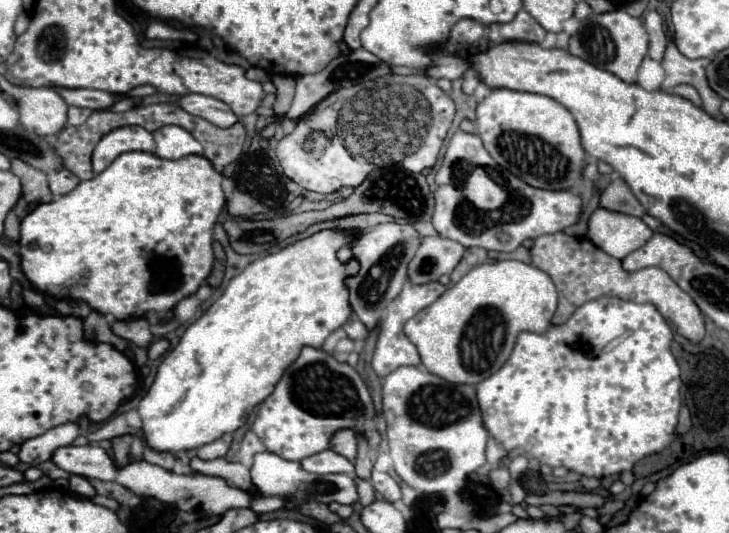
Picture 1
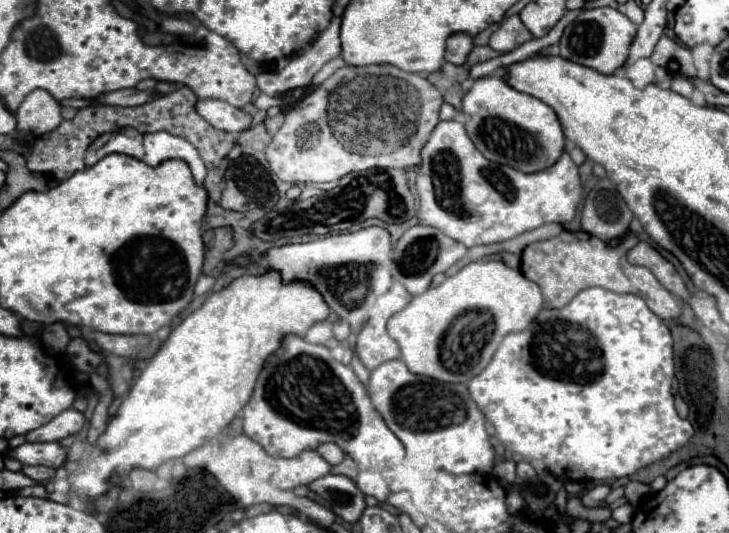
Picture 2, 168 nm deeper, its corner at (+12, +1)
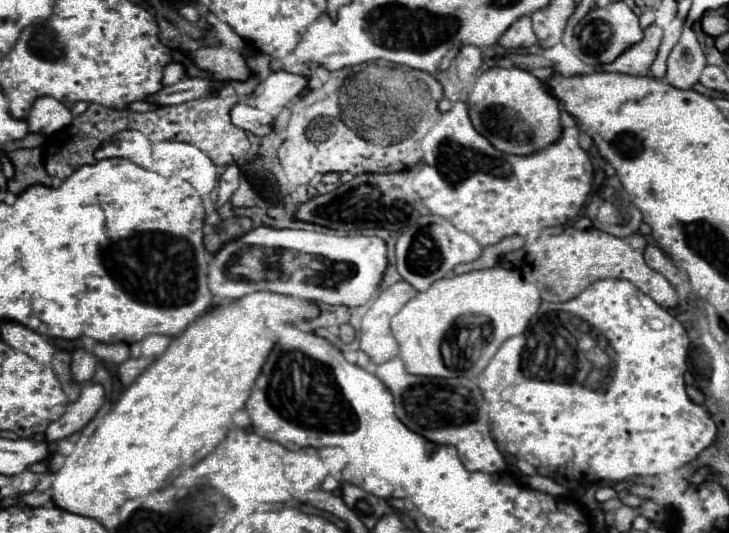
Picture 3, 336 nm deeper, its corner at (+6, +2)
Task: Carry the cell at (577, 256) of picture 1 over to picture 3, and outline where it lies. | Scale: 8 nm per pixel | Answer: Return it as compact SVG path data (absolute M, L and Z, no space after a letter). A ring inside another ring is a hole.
M564 228L562 234L556 236L542 236L536 242L534 260L530 260L530 272L532 282L542 290L542 298L548 302L566 302L578 296L582 290L586 290L592 282L602 278L622 278L630 280L636 288L640 288L644 294L664 306L674 308L678 304L678 296L674 286L656 270L648 268L644 262L644 248L646 240L642 234L616 238L610 236L598 228L578 230L578 228Z

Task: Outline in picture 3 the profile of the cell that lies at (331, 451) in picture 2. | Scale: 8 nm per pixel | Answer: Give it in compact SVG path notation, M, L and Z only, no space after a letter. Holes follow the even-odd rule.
M320 448L320 458L328 466L330 474L342 472L342 468L348 464L348 456L342 448Z

